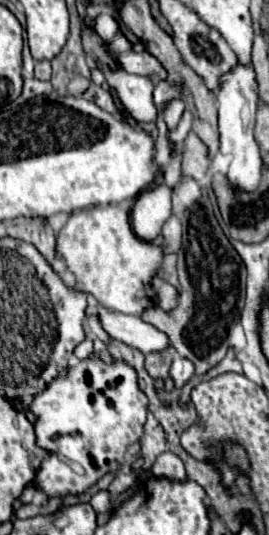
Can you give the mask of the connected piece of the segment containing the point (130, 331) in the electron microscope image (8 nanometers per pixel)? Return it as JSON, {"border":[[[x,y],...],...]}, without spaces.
{"border":[[[100,310],[96,316],[102,328],[114,340],[120,340],[144,354],[158,352],[168,346],[168,336],[164,332],[158,332],[154,326],[146,324],[138,316],[126,316],[126,314],[110,312],[110,310]]]}

